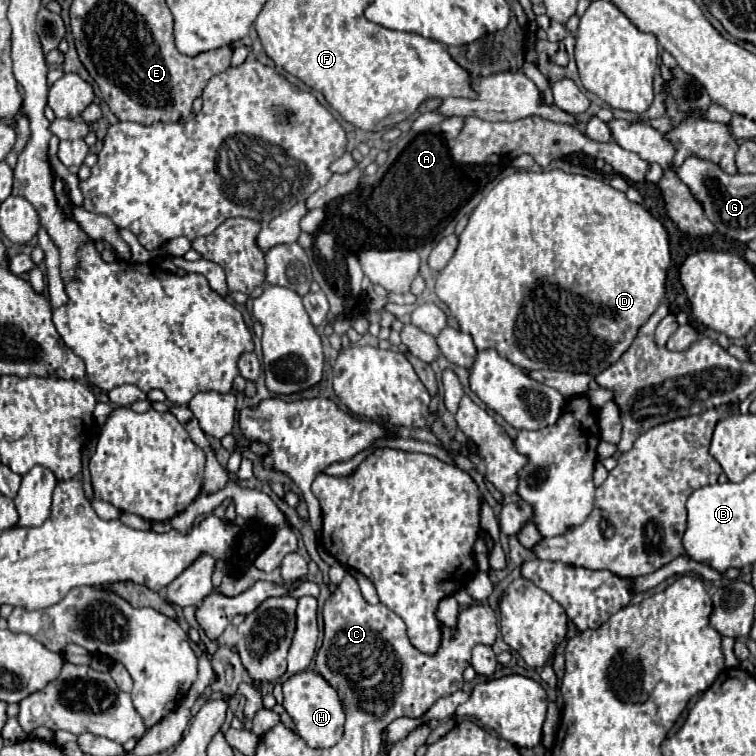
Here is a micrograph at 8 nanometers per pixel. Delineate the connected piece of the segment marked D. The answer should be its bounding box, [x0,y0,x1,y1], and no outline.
[436,170,670,374]

